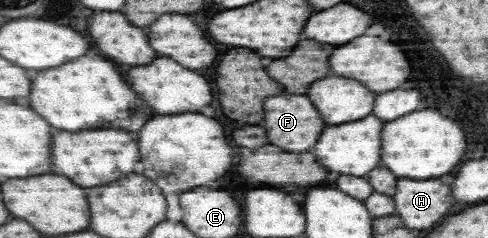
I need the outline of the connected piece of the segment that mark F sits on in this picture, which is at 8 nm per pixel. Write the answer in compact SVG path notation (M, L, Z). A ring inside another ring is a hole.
M283 92L281 95L273 95L268 97L264 101L264 112L266 113L266 119L264 119L263 127L267 129L267 137L269 143L277 145L277 147L283 147L283 151L295 151L295 153L305 153L305 151L311 151L325 127L326 121L320 111L317 111L317 106L312 102L312 99L303 95L289 95Z

